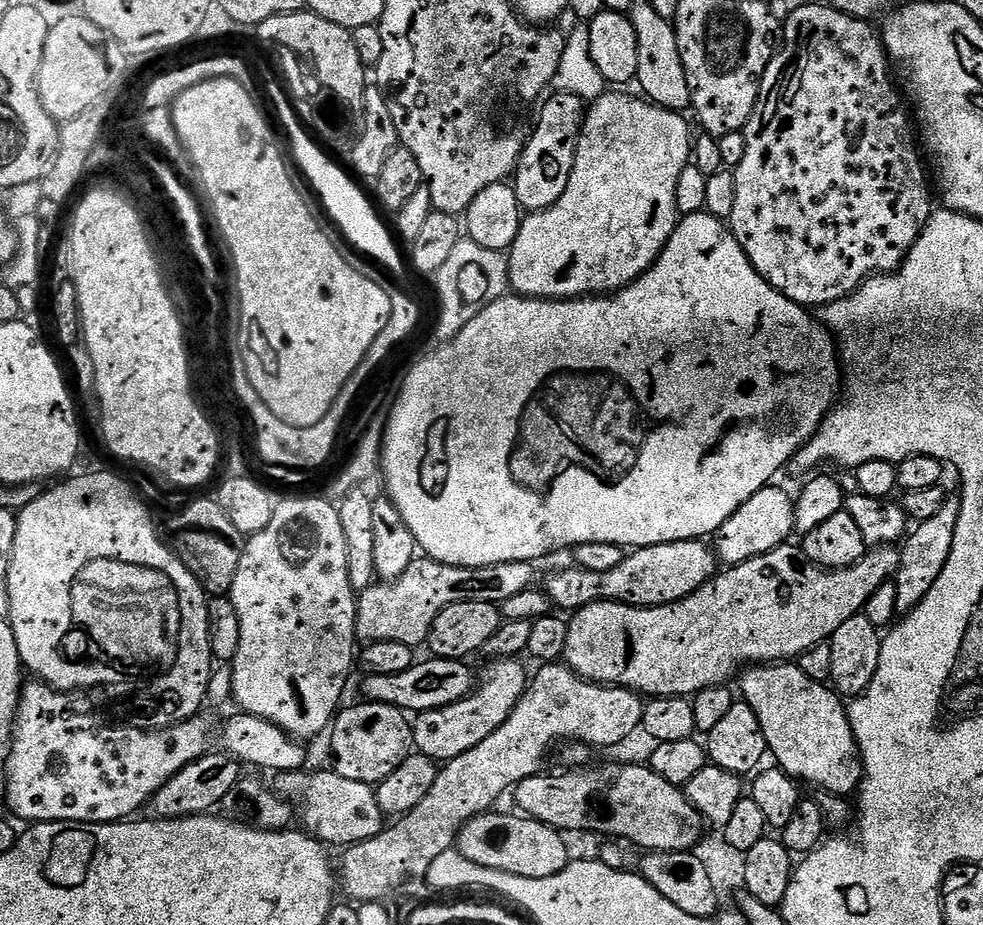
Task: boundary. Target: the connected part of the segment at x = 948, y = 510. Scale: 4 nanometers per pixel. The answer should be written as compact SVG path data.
M952 498L945 499L944 505L937 512L925 517L899 549L900 568L896 571L894 583L898 590L896 610L900 614L913 612L926 598L926 594L930 594L930 588L938 582L938 578L946 570L946 564L955 546L956 531L962 527L960 504Z

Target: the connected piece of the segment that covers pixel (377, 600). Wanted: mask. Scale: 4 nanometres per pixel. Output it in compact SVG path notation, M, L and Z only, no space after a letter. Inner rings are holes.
M427 558L417 559L415 564L403 575L389 579L387 582L373 583L367 591L359 593L356 606L356 639L364 644L378 642L402 642L413 646L423 645L428 639L434 620L442 610L454 606L458 602L490 602L503 606L510 598L529 591L536 580L537 565L532 562L506 562L498 566L482 566L481 568L467 568L466 566L450 566L437 560Z

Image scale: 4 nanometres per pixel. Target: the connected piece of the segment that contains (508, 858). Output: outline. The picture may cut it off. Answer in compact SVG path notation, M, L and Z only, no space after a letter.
M493 810L468 820L460 829L458 851L478 866L522 878L550 878L561 872L570 862L568 844L564 841L567 839L549 824L523 814L515 815L503 816L500 810Z

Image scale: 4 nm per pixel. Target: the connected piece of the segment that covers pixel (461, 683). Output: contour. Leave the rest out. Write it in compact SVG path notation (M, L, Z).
M427 658L413 663L410 670L402 670L402 674L365 675L363 699L370 704L388 704L391 708L399 708L405 714L433 712L439 708L450 706L459 700L465 700L478 684L478 676L471 672L463 660L441 660Z

